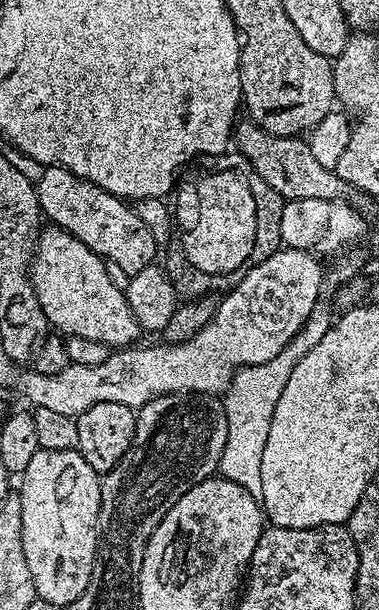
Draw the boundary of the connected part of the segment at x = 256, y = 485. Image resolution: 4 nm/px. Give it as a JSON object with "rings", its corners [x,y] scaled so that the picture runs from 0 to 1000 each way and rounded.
{"rings":[[[852,505],[826,508],[823,516],[802,528],[802,536],[723,584],[723,590],[694,593],[686,600],[636,600],[612,618],[612,630],[596,641],[586,670],[602,690],[596,734],[586,734],[578,782],[628,793],[649,807],[683,813],[691,807],[691,741],[702,734],[702,715],[712,715],[712,689],[723,682],[723,669],[734,669],[734,649],[744,649],[744,636],[755,636],[755,623],[765,623],[765,610],[776,610],[776,597],[850,551],[860,551],[868,534],[881,526]]]}

